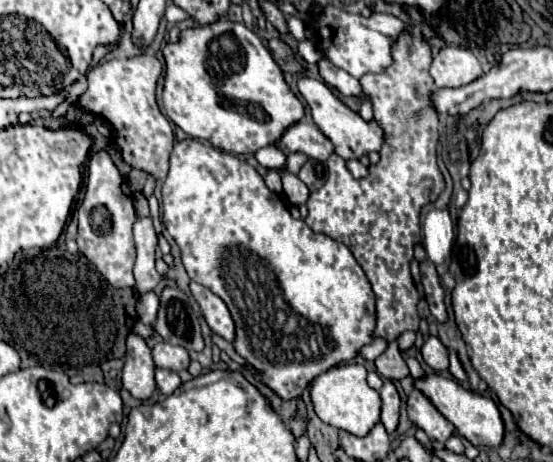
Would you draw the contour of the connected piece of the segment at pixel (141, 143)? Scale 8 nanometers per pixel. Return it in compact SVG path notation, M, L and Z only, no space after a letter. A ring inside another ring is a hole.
M141 54L127 60L107 60L105 64L95 66L87 74L87 90L79 98L79 106L85 110L103 116L115 132L113 142L121 150L123 160L133 168L153 174L157 180L163 180L169 170L169 156L173 150L173 130L169 120L161 114L155 98L157 80L163 72L161 62L155 56Z

